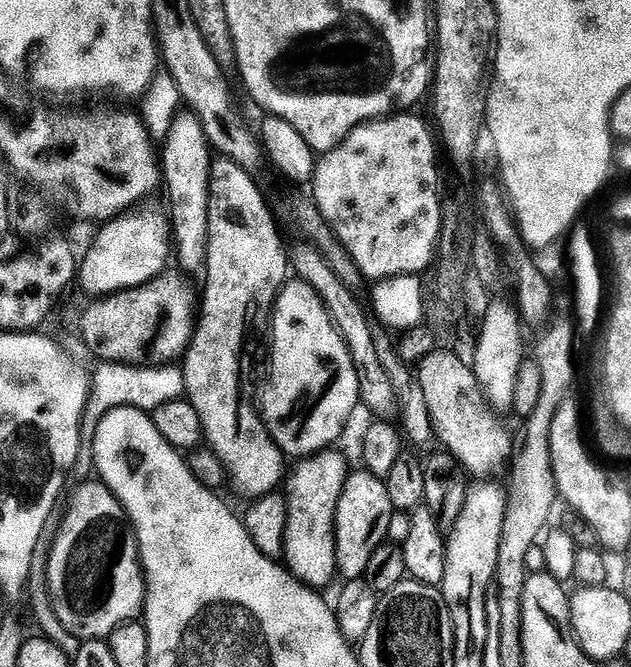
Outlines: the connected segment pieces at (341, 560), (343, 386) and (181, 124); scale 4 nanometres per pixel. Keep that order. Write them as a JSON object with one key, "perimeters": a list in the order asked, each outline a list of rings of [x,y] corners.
{"perimeters":[[[[367,470],[359,471],[349,475],[336,507],[336,567],[345,581],[361,579],[367,573],[374,550],[388,540],[394,511],[387,483]]],[[[292,278],[280,289],[276,307],[272,309],[272,350],[270,353],[270,376],[272,372],[272,409],[266,412],[266,423],[272,440],[285,457],[307,458],[331,449],[332,444],[344,432],[356,404],[361,403],[360,383],[350,358],[350,350],[341,338],[336,324],[330,318],[326,306],[309,284]]],[[[183,111],[173,118],[169,134],[163,141],[162,180],[168,184],[168,196],[172,199],[170,231],[174,237],[174,248],[180,251],[179,267],[203,269],[206,264],[208,246],[208,195],[212,185],[213,149],[204,133],[204,124],[195,113]]]]}

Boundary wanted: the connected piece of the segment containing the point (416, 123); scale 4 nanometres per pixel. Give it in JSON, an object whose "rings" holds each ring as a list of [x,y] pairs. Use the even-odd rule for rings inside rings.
{"rings":[[[396,114],[391,118],[380,118],[375,122],[360,125],[339,146],[331,148],[329,152],[323,153],[319,157],[315,177],[310,184],[310,189],[316,195],[314,203],[319,209],[323,220],[332,229],[336,240],[343,245],[345,251],[348,252],[353,262],[360,269],[361,275],[369,281],[372,279],[372,282],[388,280],[391,276],[411,276],[413,274],[421,274],[420,272],[424,271],[424,273],[427,273],[433,267],[436,243],[440,240],[440,227],[442,226],[444,210],[442,207],[442,195],[440,196],[440,172],[436,169],[436,144],[438,148],[438,140],[434,132],[434,137],[432,137],[432,132],[428,129],[426,121],[419,120],[416,116],[408,115],[412,114]]]}

